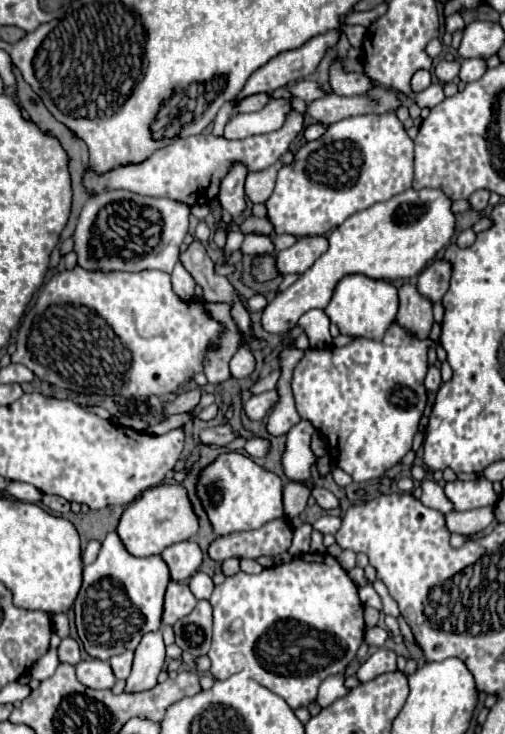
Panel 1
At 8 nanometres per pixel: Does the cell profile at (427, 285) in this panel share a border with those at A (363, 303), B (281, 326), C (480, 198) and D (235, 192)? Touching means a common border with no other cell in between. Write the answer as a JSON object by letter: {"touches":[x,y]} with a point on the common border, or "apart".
{"A":"apart","B":{"touches":[425,265]},"C":"apart","D":"apart"}

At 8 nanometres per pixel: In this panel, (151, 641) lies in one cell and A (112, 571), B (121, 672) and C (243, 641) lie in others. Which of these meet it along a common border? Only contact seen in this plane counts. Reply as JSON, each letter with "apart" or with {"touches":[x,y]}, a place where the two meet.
{"A":{"touches":[144,635]},"B":{"touches":[131,665]},"C":"apart"}

